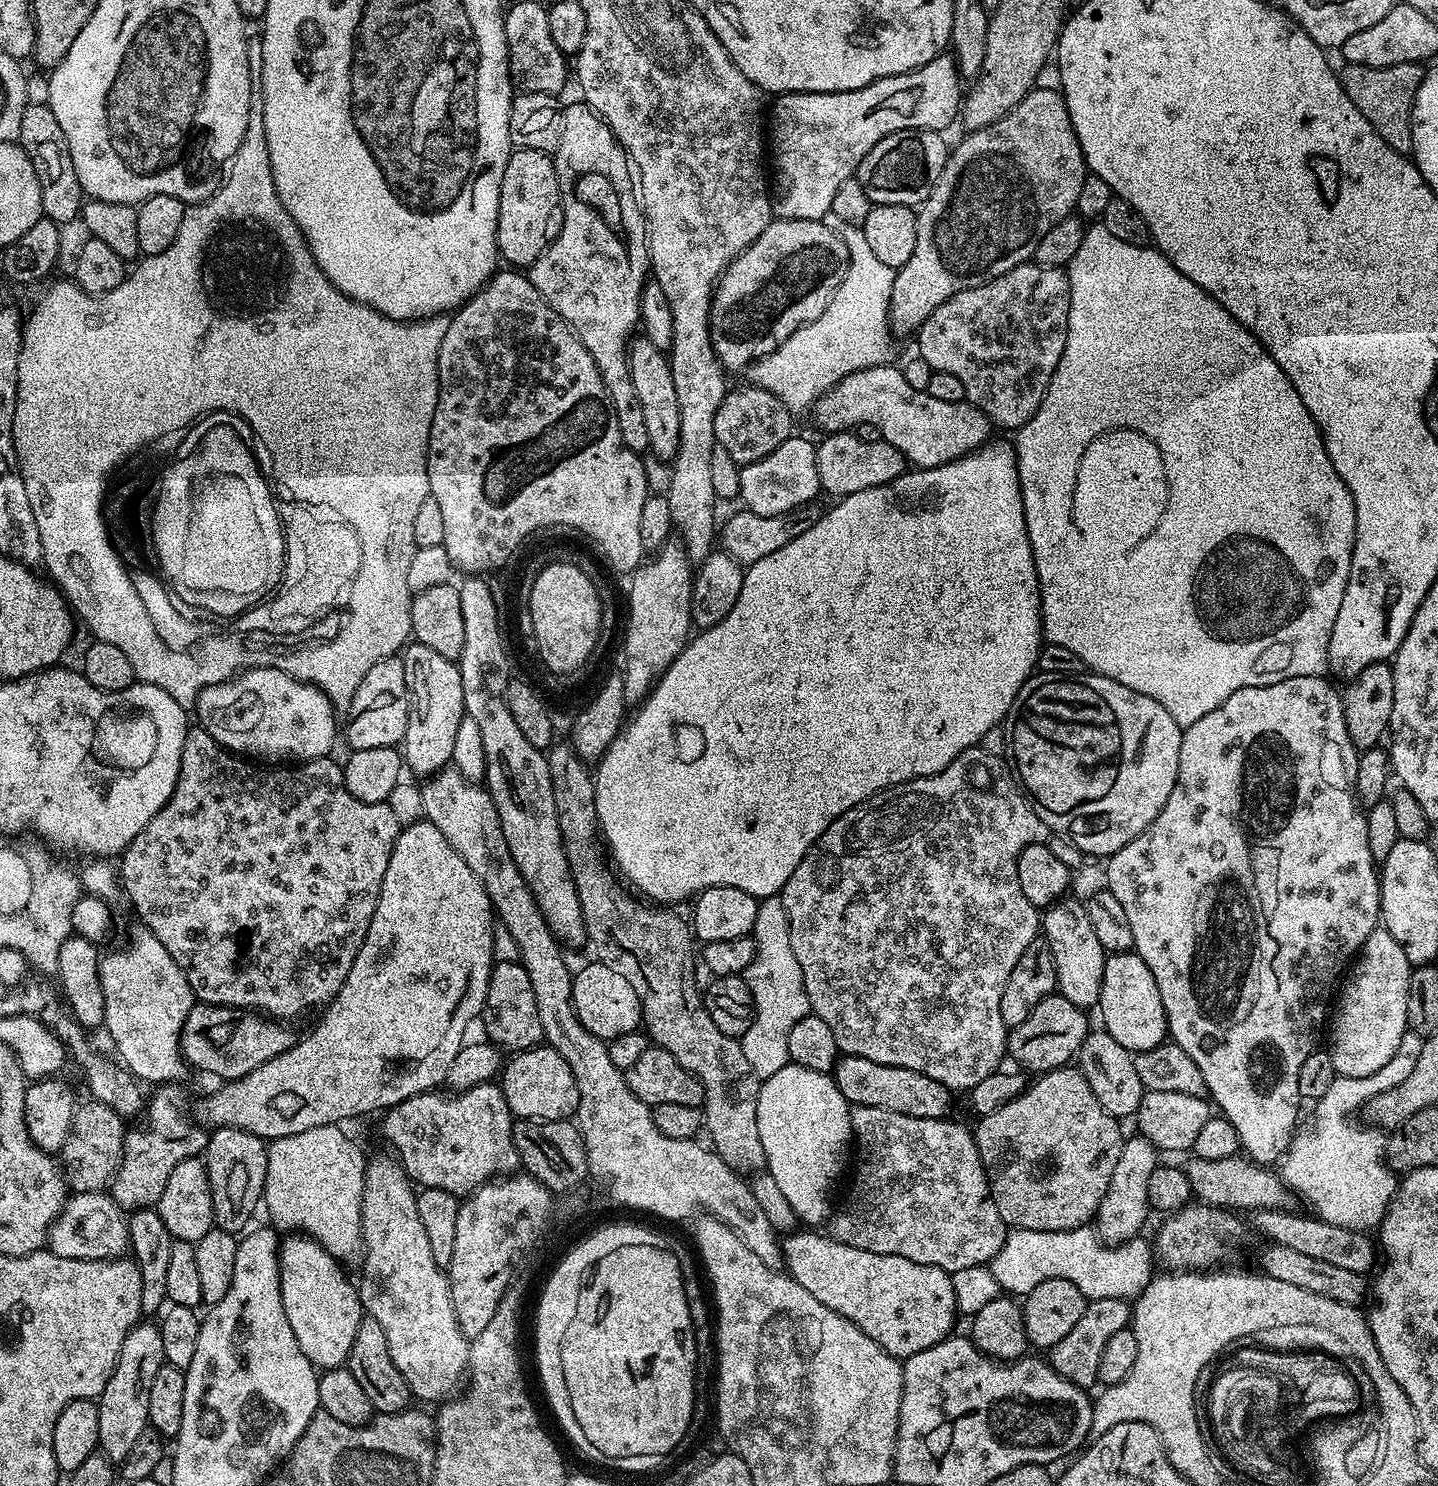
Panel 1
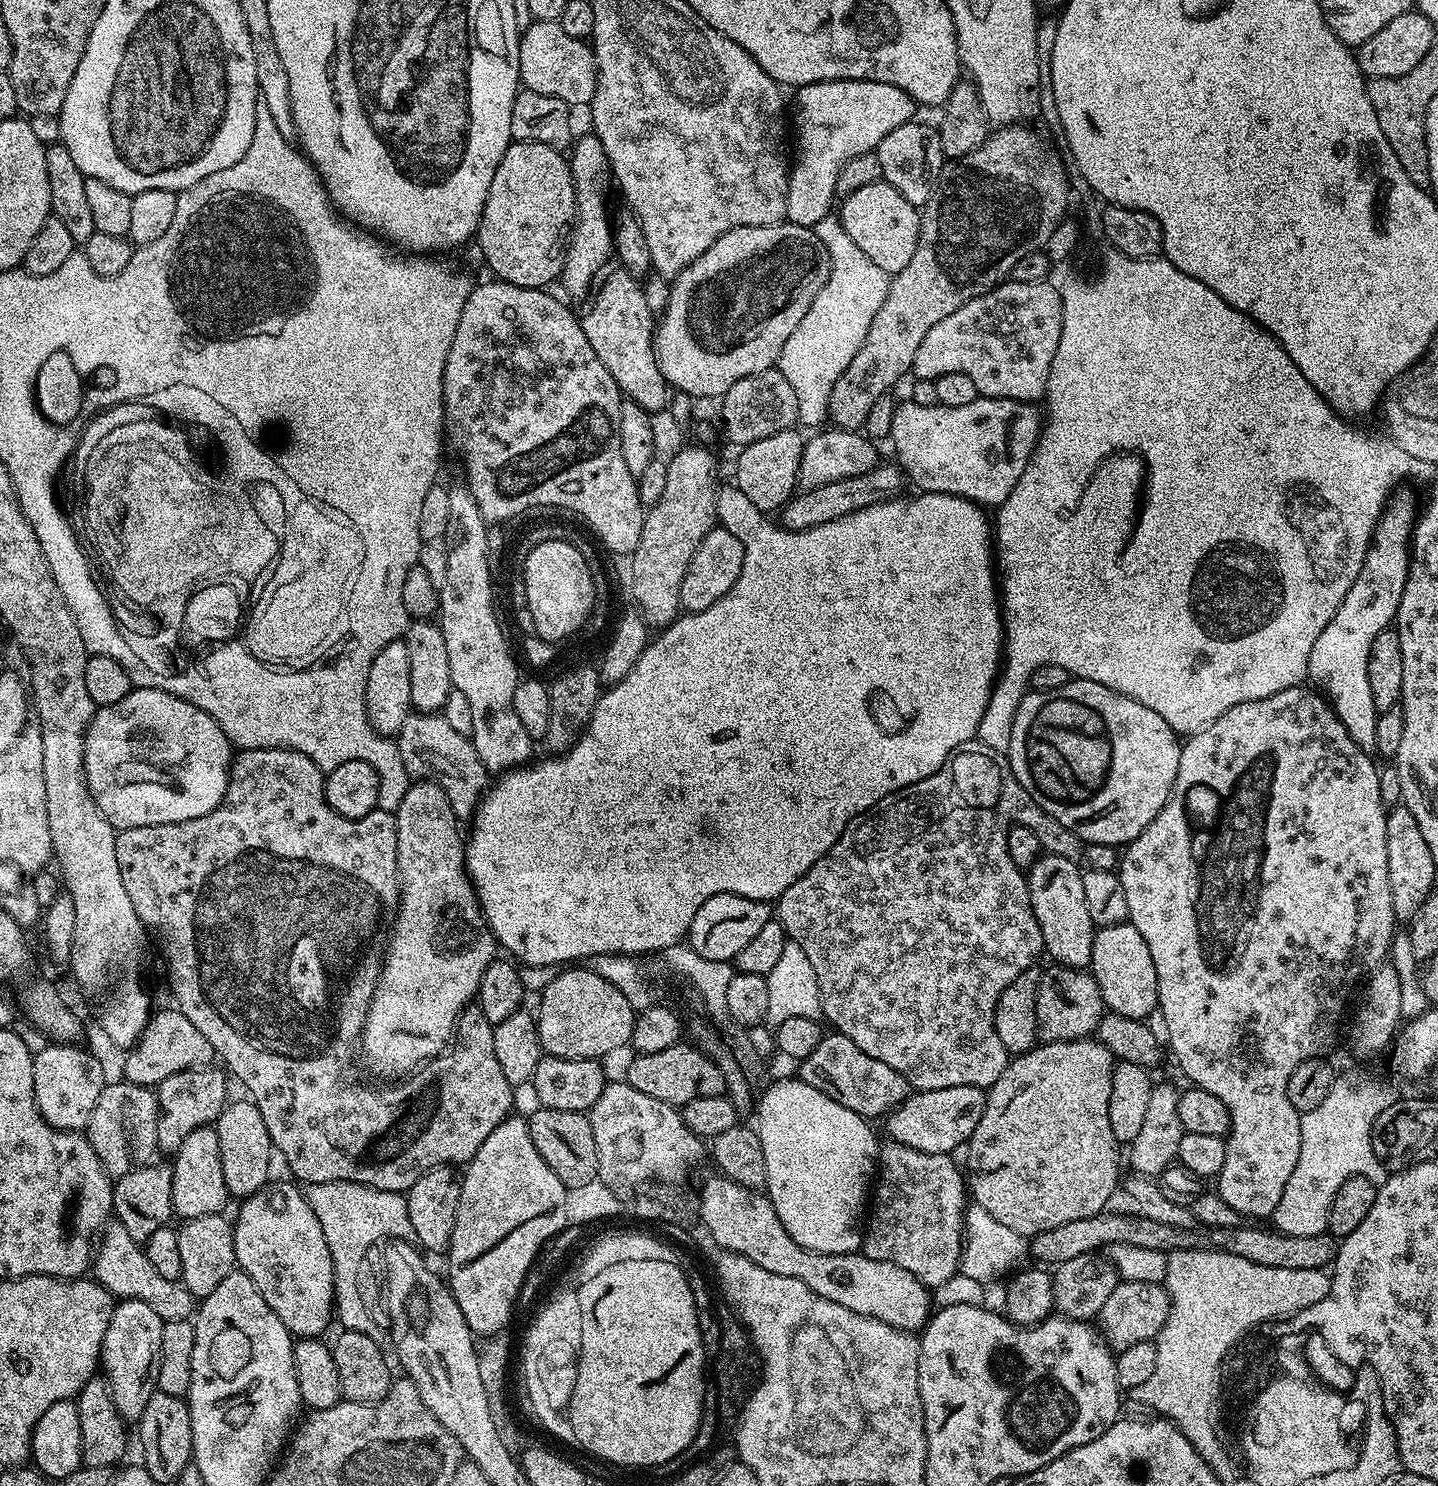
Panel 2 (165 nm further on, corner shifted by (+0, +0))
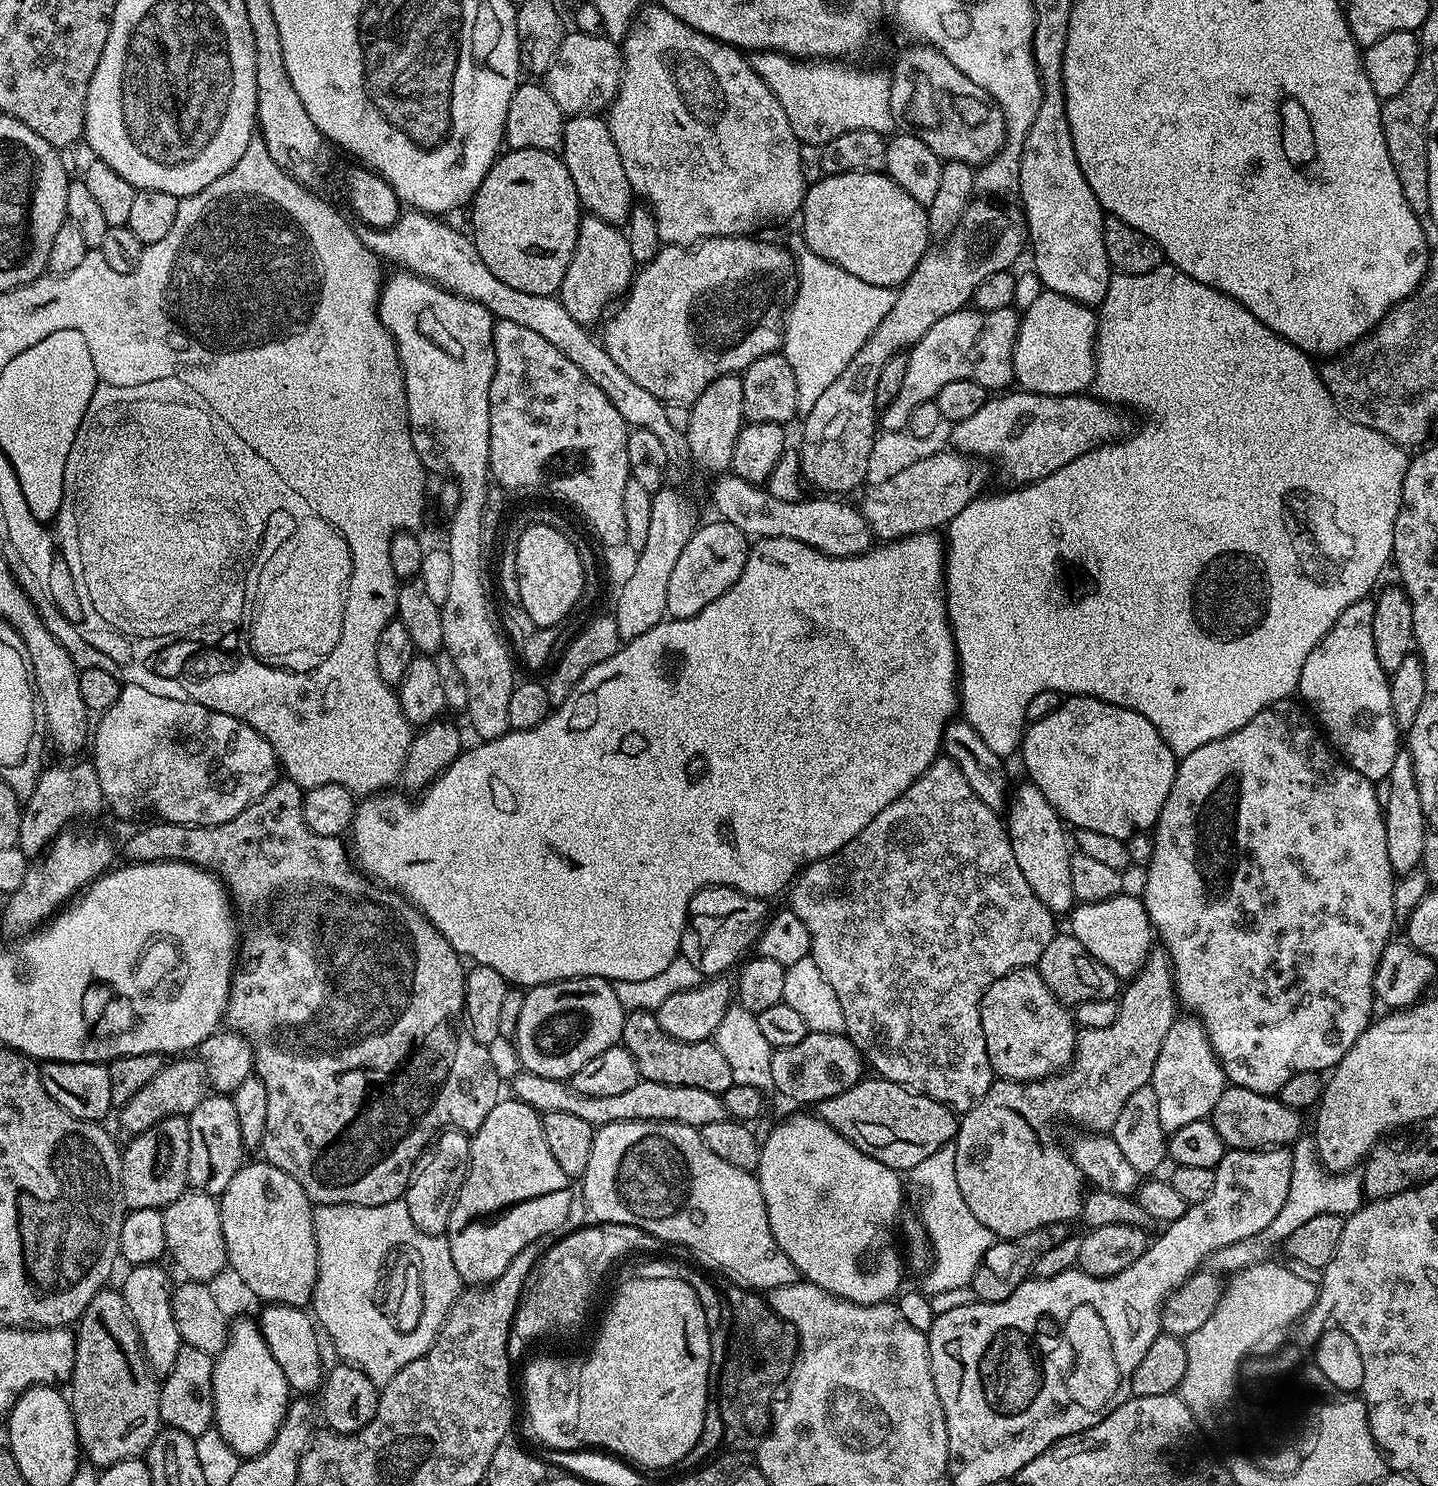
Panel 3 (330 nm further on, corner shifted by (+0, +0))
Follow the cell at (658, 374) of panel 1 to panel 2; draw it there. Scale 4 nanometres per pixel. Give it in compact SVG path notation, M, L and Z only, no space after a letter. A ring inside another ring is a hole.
M623 270L615 271L609 271L599 281L598 287L591 297L592 305L589 306L585 316L579 317L579 322L586 338L590 341L590 347L594 349L594 354L598 354L598 362L602 362L602 366L606 366L606 370L610 370L610 378L614 378L621 393L642 410L646 410L649 414L657 414L656 412L662 411L663 408L665 411L669 407L670 386L664 381L664 375L656 361L654 317L650 306L646 306L646 294L641 281Z

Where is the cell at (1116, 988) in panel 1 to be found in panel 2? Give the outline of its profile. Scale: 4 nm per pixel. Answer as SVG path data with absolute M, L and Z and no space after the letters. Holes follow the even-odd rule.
M1127 922L1096 928L1092 938L1092 963L1090 965L1092 977L1098 982L1098 990L1104 999L1105 1009L1117 1012L1131 1020L1144 1020L1155 1013L1158 1008L1158 974L1154 970L1154 958L1150 958L1150 950L1138 934L1134 925Z

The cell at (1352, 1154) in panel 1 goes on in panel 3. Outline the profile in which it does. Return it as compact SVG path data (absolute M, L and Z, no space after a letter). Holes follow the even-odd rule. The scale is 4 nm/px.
M1301 1138L1291 1145L1292 1173L1290 1174L1290 1190L1286 1202L1282 1202L1282 1210L1278 1210L1274 1222L1266 1226L1258 1234L1246 1238L1242 1242L1234 1242L1226 1246L1222 1251L1215 1253L1215 1267L1221 1273L1235 1274L1242 1268L1248 1268L1251 1264L1262 1264L1269 1259L1268 1248L1279 1249L1298 1226L1310 1222L1310 1218L1318 1218L1318 1214L1334 1214L1341 1218L1347 1218L1353 1212L1359 1210L1360 1205L1365 1203L1364 1181L1359 1171L1342 1172L1333 1174L1325 1170L1319 1158L1316 1156L1316 1146L1311 1139Z

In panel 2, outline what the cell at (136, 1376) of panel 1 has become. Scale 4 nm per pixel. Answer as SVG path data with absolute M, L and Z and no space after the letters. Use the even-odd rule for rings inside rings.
M120 1300L113 1307L100 1359L103 1375L108 1381L108 1391L112 1393L114 1406L125 1422L138 1422L142 1418L142 1410L146 1410L146 1402L150 1402L152 1395L158 1391L156 1383L163 1329L164 1319L154 1314L146 1302Z

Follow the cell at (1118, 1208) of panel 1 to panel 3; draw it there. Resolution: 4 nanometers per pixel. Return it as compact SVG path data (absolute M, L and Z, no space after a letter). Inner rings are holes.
M1178 1018L1170 1030L1166 1030L1162 1050L1158 1050L1158 1062L1154 1062L1150 1087L1158 1097L1158 1119L1166 1134L1182 1130L1182 1126L1190 1122L1211 1117L1218 1098L1222 1098L1226 1081L1220 1059L1214 1054L1199 1020Z

